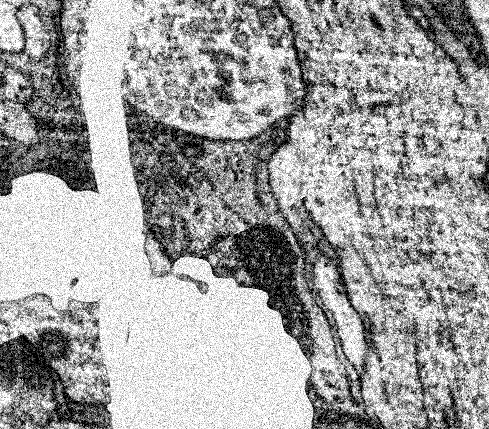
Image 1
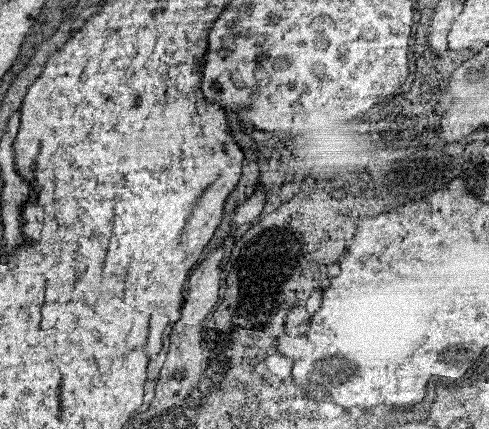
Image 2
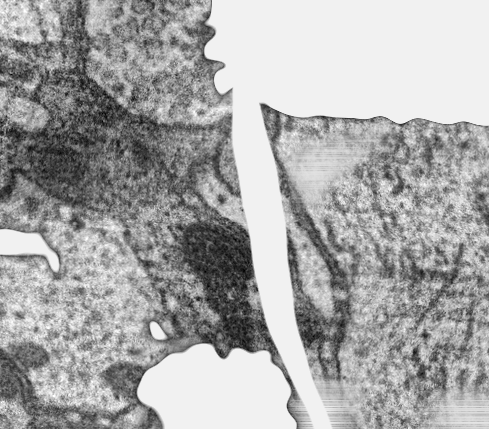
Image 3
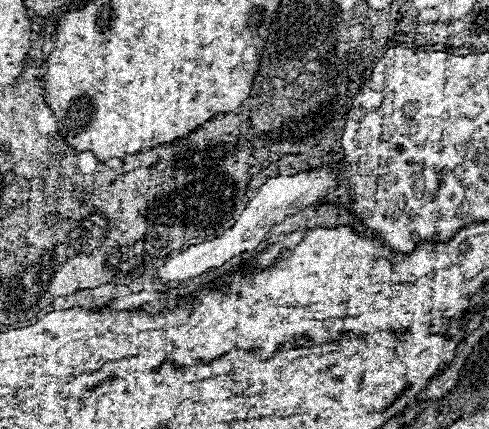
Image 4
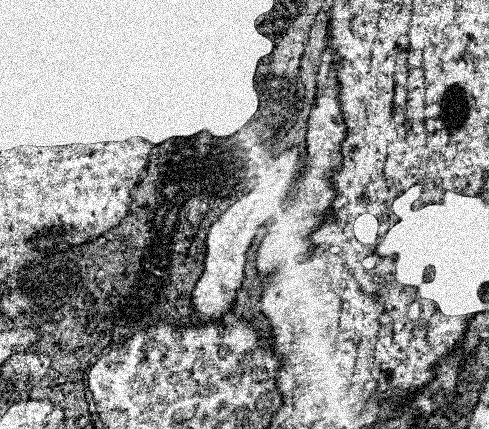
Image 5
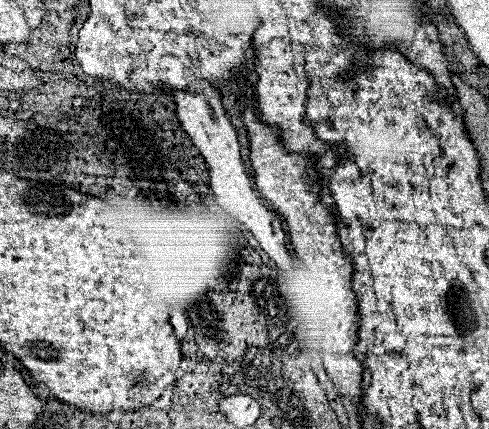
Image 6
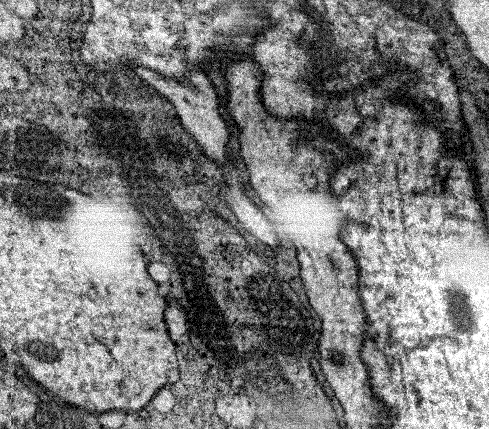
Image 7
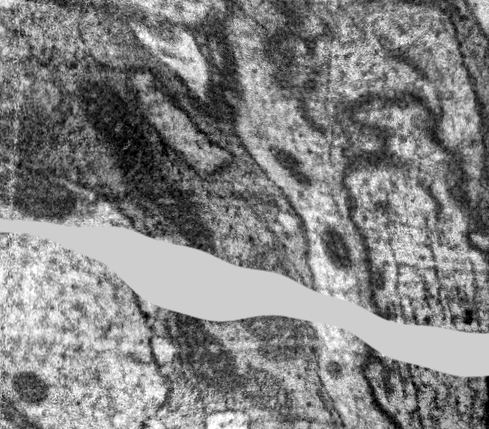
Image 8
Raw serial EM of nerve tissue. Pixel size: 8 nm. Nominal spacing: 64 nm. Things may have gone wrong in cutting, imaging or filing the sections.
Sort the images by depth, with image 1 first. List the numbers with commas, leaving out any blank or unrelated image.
1, 2, 3, 4, 5, 6, 7, 8

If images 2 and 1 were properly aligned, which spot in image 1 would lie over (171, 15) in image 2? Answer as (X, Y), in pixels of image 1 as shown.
(328, 19)

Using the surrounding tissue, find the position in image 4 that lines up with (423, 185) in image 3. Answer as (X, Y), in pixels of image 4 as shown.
(274, 383)

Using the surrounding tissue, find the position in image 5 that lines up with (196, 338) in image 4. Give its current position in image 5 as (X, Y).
(364, 162)

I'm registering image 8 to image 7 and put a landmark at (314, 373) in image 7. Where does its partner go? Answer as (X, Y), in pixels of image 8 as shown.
(312, 381)

